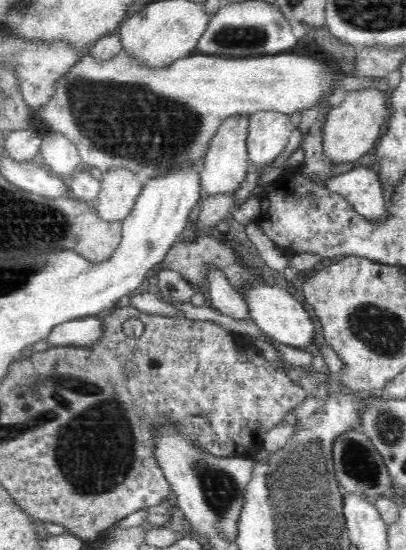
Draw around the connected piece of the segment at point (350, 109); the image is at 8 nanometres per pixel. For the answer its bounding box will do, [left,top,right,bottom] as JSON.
[321,87,389,163]

